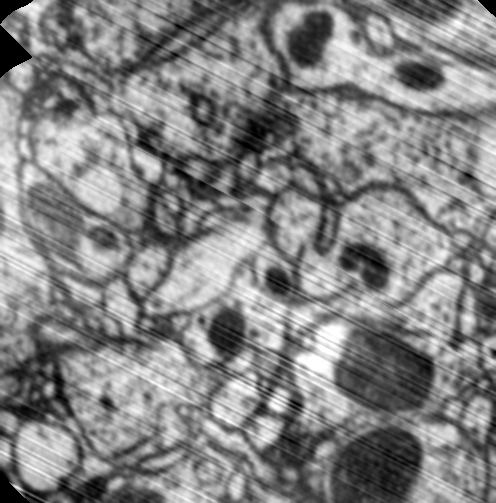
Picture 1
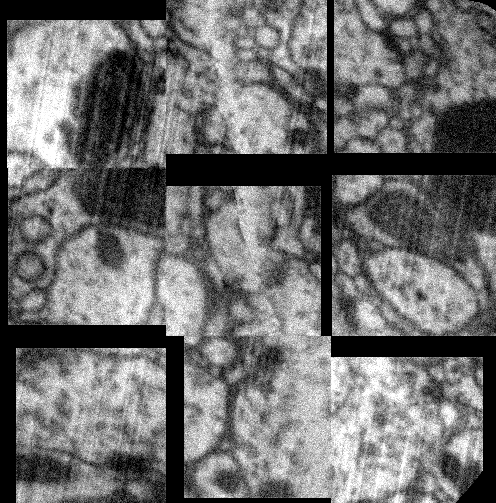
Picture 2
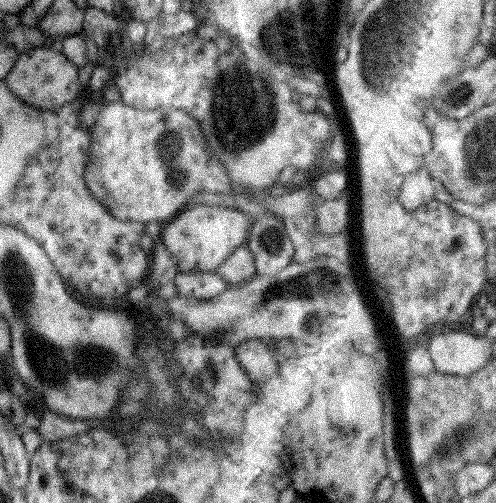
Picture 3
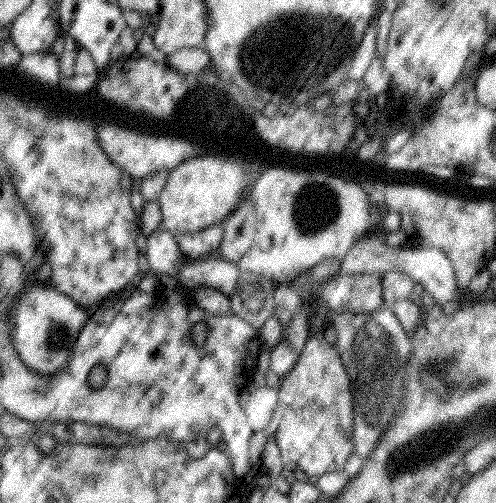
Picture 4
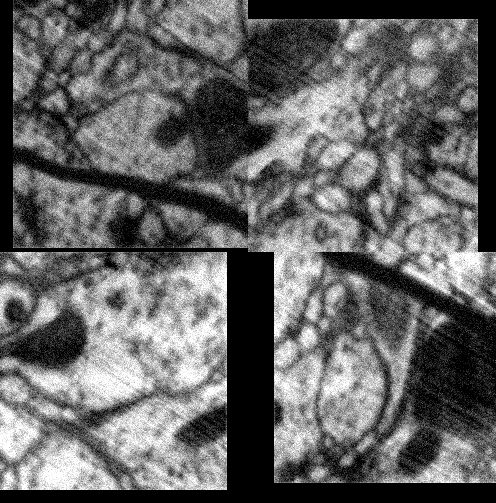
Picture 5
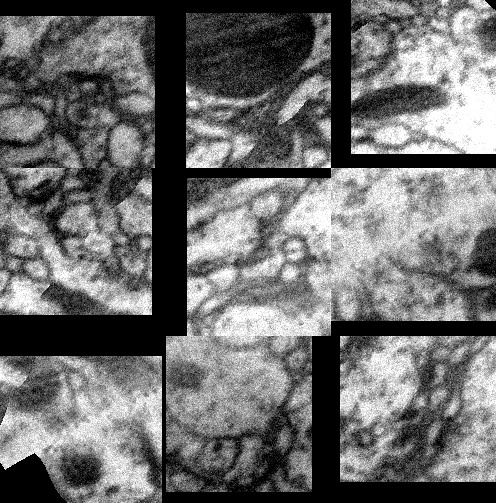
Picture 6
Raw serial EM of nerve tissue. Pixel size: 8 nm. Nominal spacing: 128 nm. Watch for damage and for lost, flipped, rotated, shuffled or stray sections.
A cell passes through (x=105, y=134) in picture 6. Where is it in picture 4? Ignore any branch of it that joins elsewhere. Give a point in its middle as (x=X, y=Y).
(x=466, y=219)

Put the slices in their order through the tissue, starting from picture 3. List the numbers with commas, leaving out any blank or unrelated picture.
3, 1, 4, 2, 5, 6

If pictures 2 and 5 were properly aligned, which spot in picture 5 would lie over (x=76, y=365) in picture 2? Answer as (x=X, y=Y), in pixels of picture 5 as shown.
(x=68, y=156)

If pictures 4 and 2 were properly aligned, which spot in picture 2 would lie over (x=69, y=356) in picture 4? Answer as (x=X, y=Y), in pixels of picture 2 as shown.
(x=260, y=476)

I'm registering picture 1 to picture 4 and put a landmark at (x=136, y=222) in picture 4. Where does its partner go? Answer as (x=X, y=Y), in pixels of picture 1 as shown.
(x=327, y=178)

